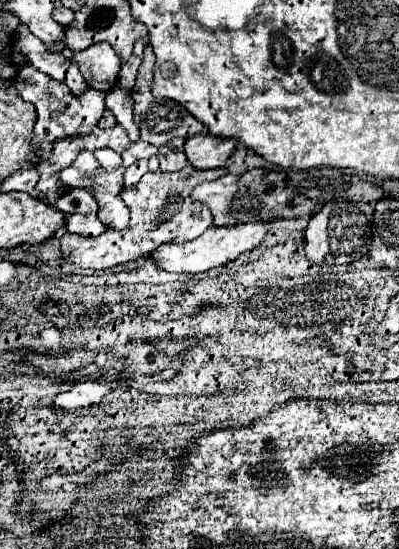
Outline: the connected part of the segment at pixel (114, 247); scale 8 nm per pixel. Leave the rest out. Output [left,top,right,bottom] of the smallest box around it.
[60,165,228,269]

